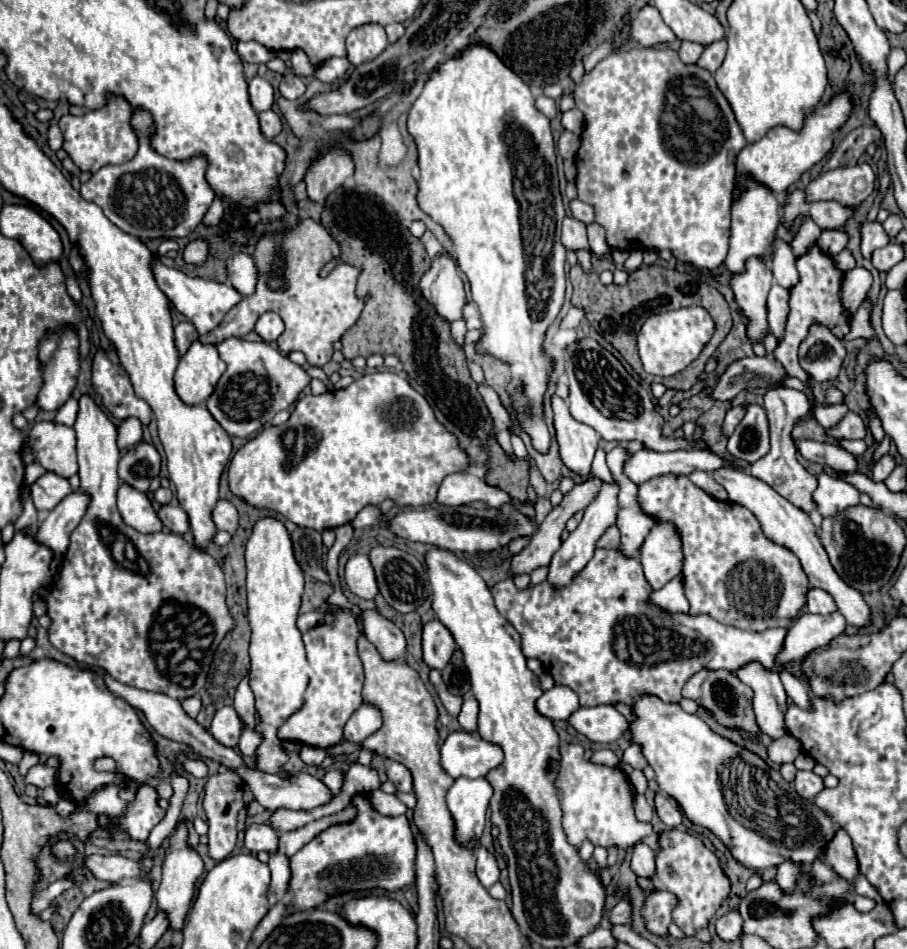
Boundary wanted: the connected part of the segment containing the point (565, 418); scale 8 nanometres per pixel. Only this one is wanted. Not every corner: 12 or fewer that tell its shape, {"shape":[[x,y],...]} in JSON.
{"shape":[[552,397],[556,441],[562,461],[588,479],[592,465],[574,465],[574,449],[598,449],[600,435],[570,415],[568,403]]}

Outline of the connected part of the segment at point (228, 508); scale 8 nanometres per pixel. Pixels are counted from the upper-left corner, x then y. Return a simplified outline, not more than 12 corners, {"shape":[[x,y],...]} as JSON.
{"shape":[[220,499],[212,519],[222,531],[238,529],[238,511],[230,501]]}

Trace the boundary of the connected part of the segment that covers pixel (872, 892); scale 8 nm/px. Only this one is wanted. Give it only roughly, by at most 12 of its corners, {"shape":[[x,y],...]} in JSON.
{"shape":[[858,875],[854,889],[862,897],[876,903],[882,901],[878,891],[864,875]]}

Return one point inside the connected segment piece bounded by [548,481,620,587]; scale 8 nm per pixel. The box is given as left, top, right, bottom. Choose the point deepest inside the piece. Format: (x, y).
(577, 550)

